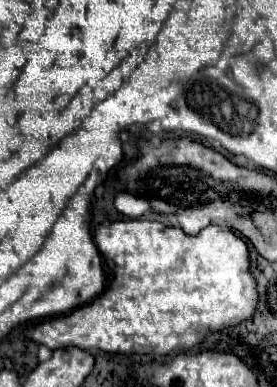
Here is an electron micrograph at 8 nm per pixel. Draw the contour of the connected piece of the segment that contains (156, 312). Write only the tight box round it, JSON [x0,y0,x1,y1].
[28,220,258,356]

